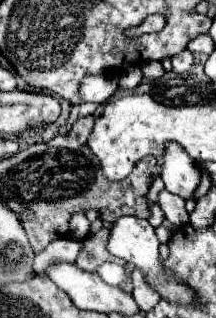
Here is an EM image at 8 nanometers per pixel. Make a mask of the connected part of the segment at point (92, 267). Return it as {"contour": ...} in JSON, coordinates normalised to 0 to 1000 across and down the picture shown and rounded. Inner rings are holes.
{"contour":[[[472,714],[435,745],[417,745],[417,752],[398,758],[398,777],[380,783],[380,796],[361,802],[347,824],[370,846],[389,846],[389,852],[444,852],[444,840],[463,840],[463,833],[491,827],[491,821],[528,821],[528,827],[546,827],[546,833],[583,833],[583,821],[537,814],[528,802],[500,796],[500,783],[491,783],[500,733],[509,733],[509,726]]]}

